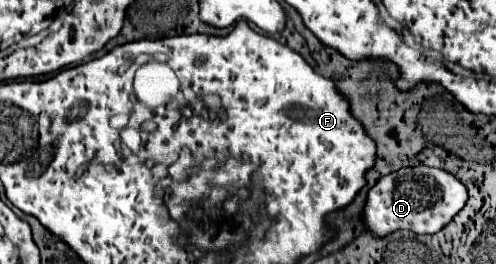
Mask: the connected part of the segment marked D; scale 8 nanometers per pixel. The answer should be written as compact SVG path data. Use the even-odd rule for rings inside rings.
M429 166L401 168L397 172L381 176L377 184L367 192L361 222L365 224L365 232L377 238L385 238L395 230L411 230L415 234L433 234L433 232L439 232L447 222L451 222L451 218L465 206L465 202L467 202L467 188L453 174L439 168L429 168Z

